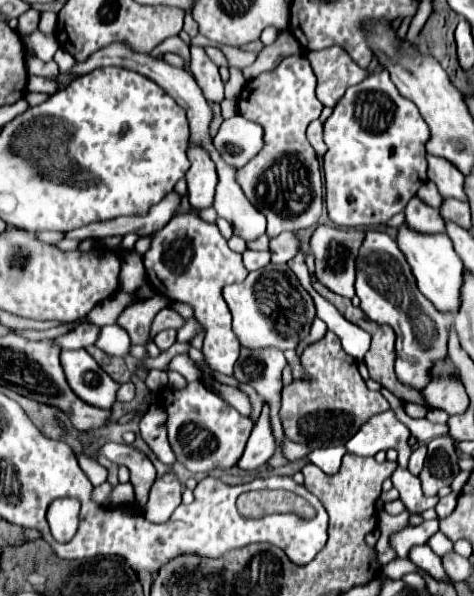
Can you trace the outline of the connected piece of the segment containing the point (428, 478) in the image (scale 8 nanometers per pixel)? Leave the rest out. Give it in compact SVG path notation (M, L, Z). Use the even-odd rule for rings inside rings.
M450 435L432 439L428 443L428 457L424 469L418 475L422 481L424 495L436 495L438 489L448 487L456 475L458 475L458 453L454 449L454 439Z

